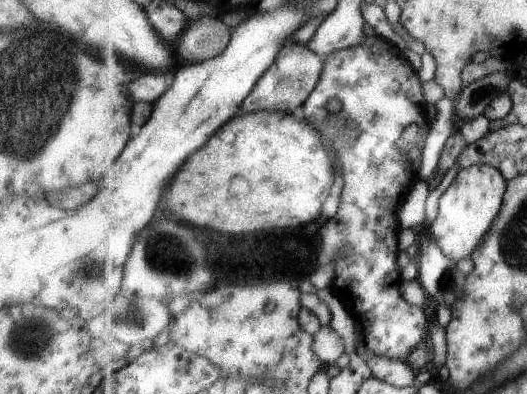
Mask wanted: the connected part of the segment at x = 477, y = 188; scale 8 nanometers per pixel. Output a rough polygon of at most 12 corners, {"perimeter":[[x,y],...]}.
{"perimeter":[[492,165],[459,172],[431,229],[447,257],[481,247],[508,182]]}

